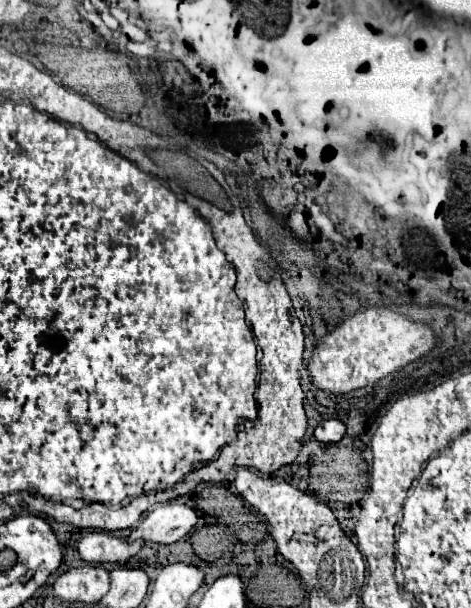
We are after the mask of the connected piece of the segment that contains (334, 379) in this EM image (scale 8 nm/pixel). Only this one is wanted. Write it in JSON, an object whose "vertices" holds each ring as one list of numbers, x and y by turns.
{"vertices":[[367,309,355,313,351,319,343,321,333,333,325,335,307,363,311,381,331,393,347,393,367,383,375,383,395,369,409,365,411,361,429,353,439,339,423,323,411,323,401,313,391,309]]}

